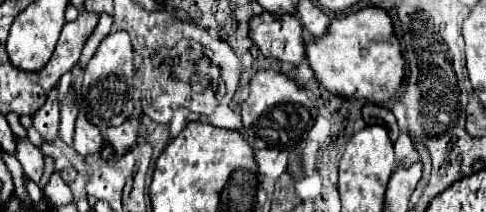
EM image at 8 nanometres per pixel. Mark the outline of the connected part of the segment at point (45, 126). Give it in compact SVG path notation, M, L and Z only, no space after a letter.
M56 88L48 94L48 102L40 112L32 116L34 128L40 132L44 142L52 142L58 136L58 124L60 124L60 108L58 108L58 92Z

